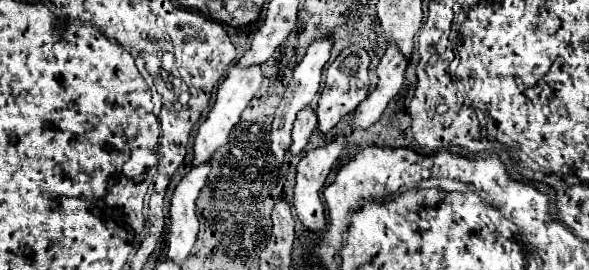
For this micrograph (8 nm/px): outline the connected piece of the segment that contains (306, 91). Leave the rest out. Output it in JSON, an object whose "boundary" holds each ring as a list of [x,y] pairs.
{"boundary":[[[324,34],[320,38],[316,38],[308,50],[306,50],[306,56],[300,60],[300,64],[296,64],[294,68],[294,76],[284,92],[284,98],[280,102],[280,106],[276,108],[276,114],[274,114],[274,122],[272,122],[272,128],[270,128],[270,149],[274,150],[274,158],[276,158],[276,178],[282,176],[282,166],[286,164],[285,152],[288,150],[288,146],[292,144],[290,140],[290,130],[292,130],[292,124],[296,120],[296,114],[308,106],[312,102],[312,98],[318,94],[320,90],[320,78],[322,78],[322,68],[326,66],[328,58],[330,58],[330,50],[332,50],[332,36],[330,34]]]}

